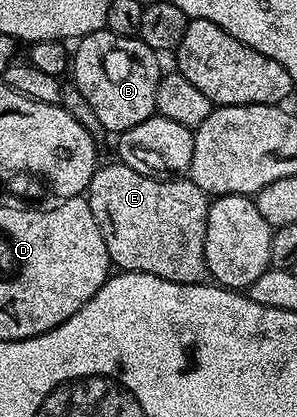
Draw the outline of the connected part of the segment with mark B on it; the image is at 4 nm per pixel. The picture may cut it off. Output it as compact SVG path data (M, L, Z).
M103 29L80 39L76 46L71 54L71 81L83 92L89 105L95 110L102 131L113 130L114 135L119 135L127 128L135 128L135 124L143 124L143 120L154 117L157 85L161 83L163 69L157 63L158 55L147 43L142 42L140 37L128 38Z

